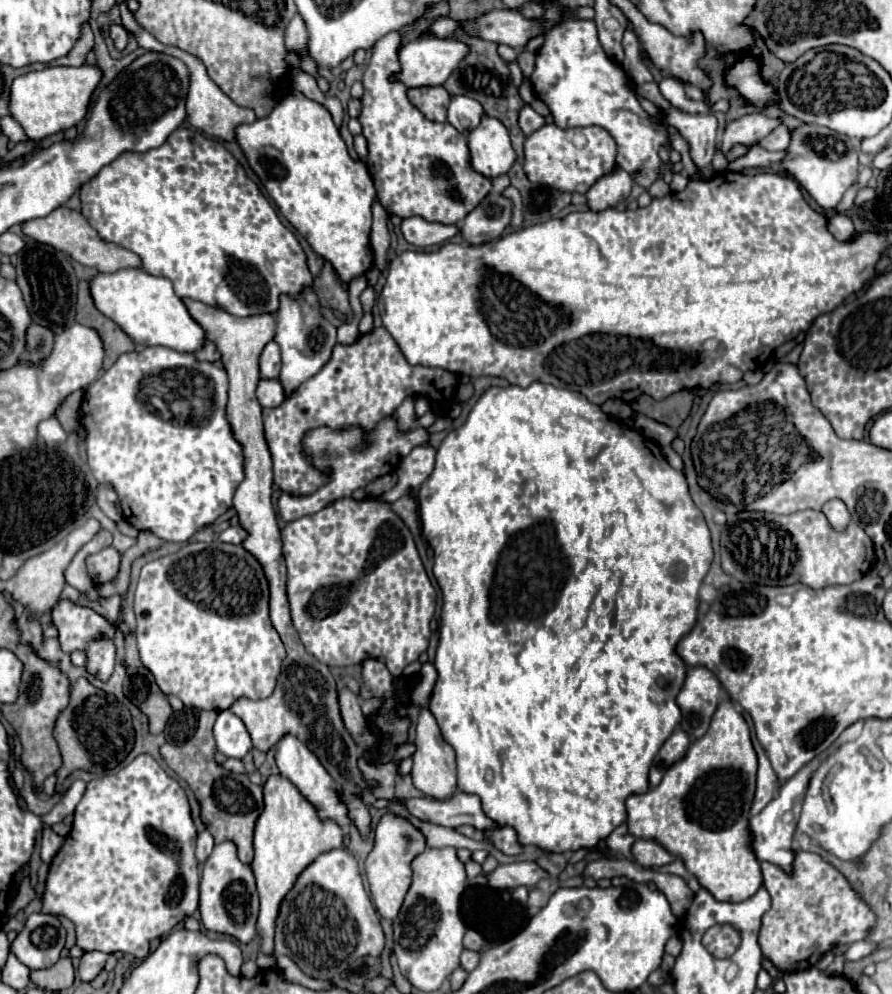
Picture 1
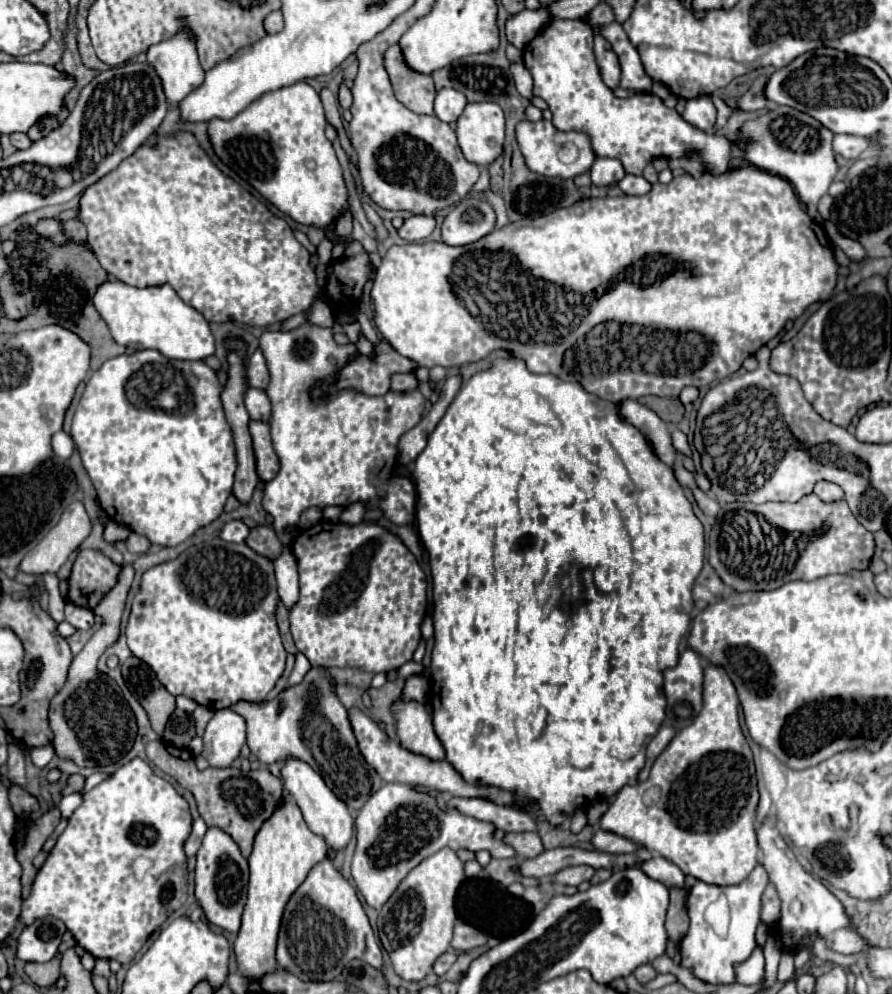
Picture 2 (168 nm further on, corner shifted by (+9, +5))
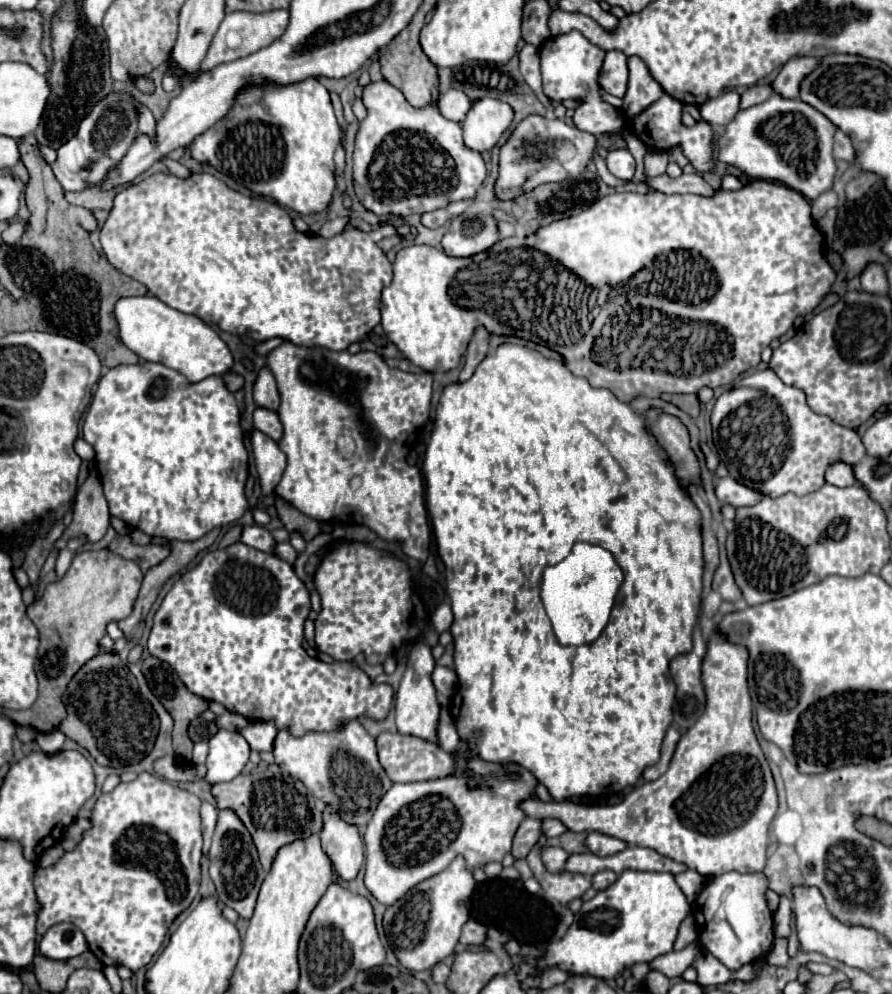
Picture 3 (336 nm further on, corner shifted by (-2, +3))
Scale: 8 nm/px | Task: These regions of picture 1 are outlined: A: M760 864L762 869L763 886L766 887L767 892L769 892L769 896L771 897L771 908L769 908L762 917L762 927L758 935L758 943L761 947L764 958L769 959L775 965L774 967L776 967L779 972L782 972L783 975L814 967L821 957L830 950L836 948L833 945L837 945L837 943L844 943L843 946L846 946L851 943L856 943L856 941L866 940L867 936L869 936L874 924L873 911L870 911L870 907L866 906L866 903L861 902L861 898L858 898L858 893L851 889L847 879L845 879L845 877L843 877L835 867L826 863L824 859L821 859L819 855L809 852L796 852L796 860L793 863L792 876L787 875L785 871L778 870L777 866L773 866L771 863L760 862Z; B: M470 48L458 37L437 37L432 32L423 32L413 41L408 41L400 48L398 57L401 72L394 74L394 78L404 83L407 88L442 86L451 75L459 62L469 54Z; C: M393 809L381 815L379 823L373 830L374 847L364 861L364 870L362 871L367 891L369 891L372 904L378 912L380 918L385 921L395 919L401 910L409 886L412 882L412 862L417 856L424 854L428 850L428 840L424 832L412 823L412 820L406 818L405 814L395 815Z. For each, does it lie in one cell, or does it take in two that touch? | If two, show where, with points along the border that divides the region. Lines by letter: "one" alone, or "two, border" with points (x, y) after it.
A: one
B: one
C: one

